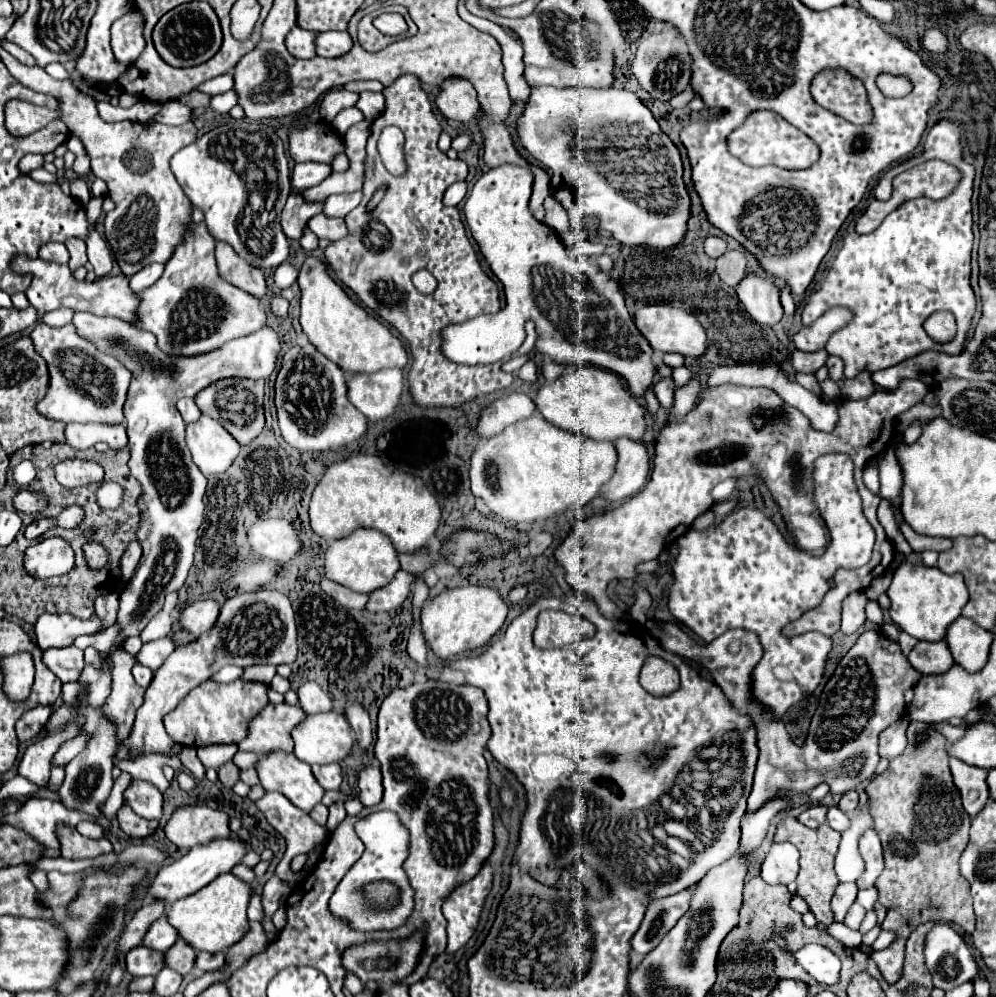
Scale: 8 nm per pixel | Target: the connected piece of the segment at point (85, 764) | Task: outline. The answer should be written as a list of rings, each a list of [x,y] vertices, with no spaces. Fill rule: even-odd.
[[[102,711],[98,713],[86,713],[88,721],[84,725],[84,733],[94,733],[94,737],[90,739],[88,747],[74,757],[68,765],[66,765],[66,779],[62,783],[62,787],[58,789],[60,801],[66,805],[66,809],[72,811],[80,811],[86,813],[94,819],[102,819],[102,805],[106,803],[110,791],[112,791],[112,765],[114,765],[114,753],[116,753],[116,737],[114,737],[114,725],[110,725],[104,717]]]

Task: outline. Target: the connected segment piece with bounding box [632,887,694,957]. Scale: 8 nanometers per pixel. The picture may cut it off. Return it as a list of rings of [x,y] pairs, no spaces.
[[[690,887],[682,893],[658,899],[658,901],[650,901],[646,917],[644,917],[640,929],[636,931],[636,935],[632,937],[632,949],[636,955],[646,957],[654,947],[660,945],[660,941],[666,937],[666,933],[686,913],[692,889],[694,887]]]

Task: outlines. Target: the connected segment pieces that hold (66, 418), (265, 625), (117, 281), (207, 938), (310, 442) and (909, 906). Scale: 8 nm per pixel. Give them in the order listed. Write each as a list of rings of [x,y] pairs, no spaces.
[[[38,321],[38,325],[34,327],[34,331],[30,333],[36,353],[46,361],[48,365],[48,391],[46,395],[36,403],[36,411],[38,415],[52,419],[52,421],[60,421],[64,425],[68,423],[106,423],[106,425],[126,425],[126,417],[124,417],[124,401],[126,401],[126,393],[132,381],[132,373],[112,355],[106,355],[104,351],[100,351],[90,339],[84,339],[76,333],[74,323],[68,323],[64,327],[50,327],[42,321]]]
[[[256,591],[236,595],[220,607],[218,621],[210,631],[200,635],[196,641],[176,647],[174,653],[164,661],[164,665],[156,671],[152,683],[146,689],[144,705],[136,713],[134,729],[126,741],[132,755],[148,755],[148,753],[164,753],[172,749],[174,741],[164,731],[162,719],[170,713],[190,689],[206,681],[224,665],[250,667],[250,665],[292,665],[296,659],[296,621],[294,611],[290,607],[290,599],[278,591]]]
[[[17,255],[11,262],[12,270],[19,270],[19,267],[27,266],[31,270],[34,279],[30,287],[26,290],[26,297],[30,305],[38,311],[38,313],[46,313],[46,311],[54,311],[58,307],[68,307],[72,311],[88,311],[94,315],[112,315],[124,321],[132,321],[134,319],[134,309],[138,305],[136,295],[132,293],[132,289],[128,287],[128,277],[126,275],[106,275],[96,279],[94,283],[88,281],[76,281],[68,269],[68,265],[60,265],[60,263],[46,263],[42,259],[30,259],[26,255]]]
[[[224,873],[216,877],[210,885],[206,885],[206,889],[200,889],[190,897],[182,897],[170,903],[166,919],[178,931],[178,937],[184,939],[190,947],[198,951],[220,953],[226,951],[236,941],[240,941],[242,933],[246,933],[248,899],[250,899],[250,887],[232,873]]]
[[[308,343],[306,349],[294,345],[284,353],[276,377],[274,403],[282,439],[302,451],[338,449],[362,437],[368,427],[366,417],[362,417],[346,397],[344,371],[324,357],[312,343]]]
[[[912,721],[906,731],[908,745],[906,749],[890,761],[888,769],[874,779],[868,781],[866,793],[870,799],[870,815],[876,823],[876,833],[880,835],[884,847],[884,871],[876,879],[874,887],[878,889],[878,901],[888,909],[886,919],[882,923],[884,931],[892,931],[896,937],[890,947],[884,951],[872,951],[870,957],[876,961],[878,969],[888,981],[898,981],[902,975],[904,965],[904,945],[910,933],[928,921],[942,921],[942,923],[956,923],[960,925],[966,935],[974,933],[974,909],[970,897],[970,883],[958,871],[958,859],[968,845],[968,831],[970,831],[970,817],[962,807],[958,797],[958,789],[952,783],[952,775],[948,769],[948,755],[946,755],[946,739],[932,731],[928,723]]]

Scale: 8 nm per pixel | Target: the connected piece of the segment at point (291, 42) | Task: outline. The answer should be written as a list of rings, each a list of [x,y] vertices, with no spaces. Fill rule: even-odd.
[[[294,27],[288,35],[286,35],[286,49],[290,51],[290,55],[298,57],[298,59],[310,59],[316,55],[314,51],[314,31],[306,31],[300,27]]]

